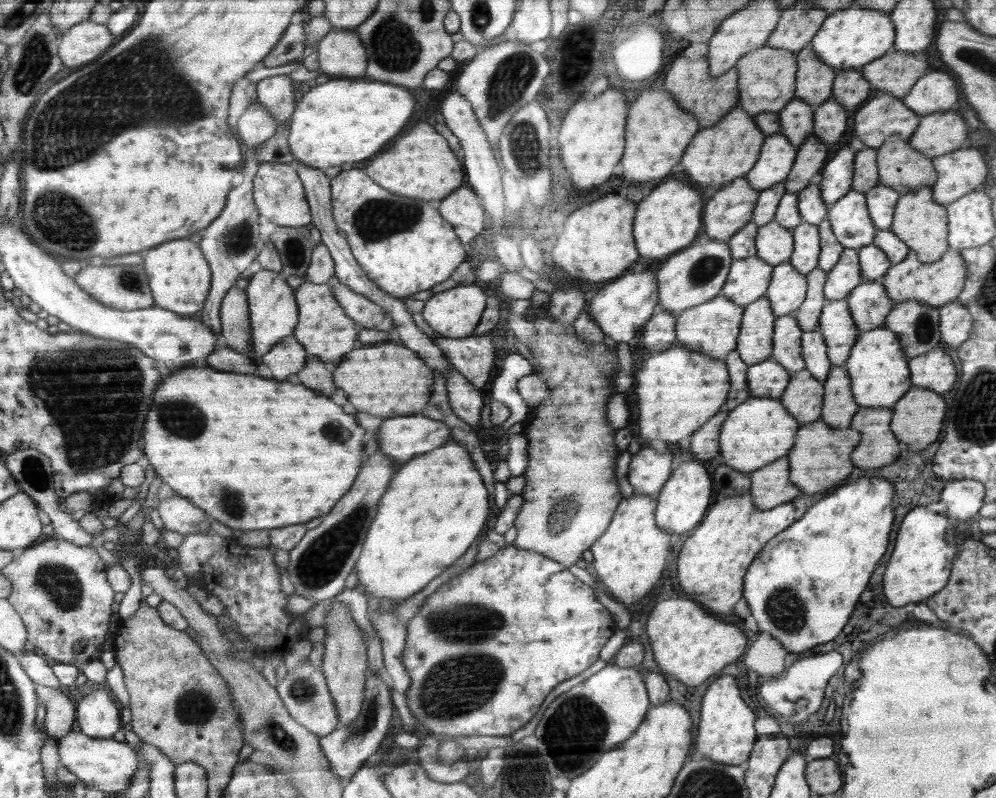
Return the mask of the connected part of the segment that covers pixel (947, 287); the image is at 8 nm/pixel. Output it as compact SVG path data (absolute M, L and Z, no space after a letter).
M949 246L940 260L932 264L922 264L917 259L917 254L910 251L902 262L891 265L881 280L894 306L905 300L919 300L928 306L939 308L957 300L966 282L968 268L968 262L965 262L959 252L957 248Z

